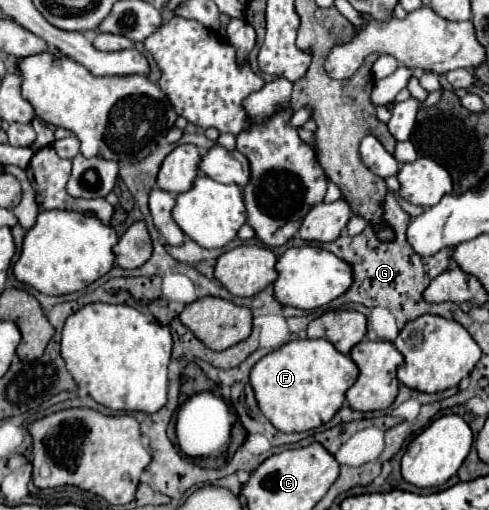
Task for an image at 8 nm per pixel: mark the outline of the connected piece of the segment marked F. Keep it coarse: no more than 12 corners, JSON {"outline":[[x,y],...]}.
{"outline":[[326,339],[288,341],[250,371],[278,431],[328,423],[358,377]]}

